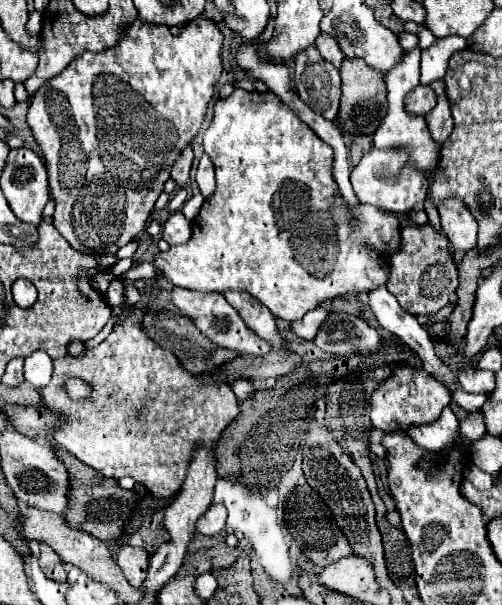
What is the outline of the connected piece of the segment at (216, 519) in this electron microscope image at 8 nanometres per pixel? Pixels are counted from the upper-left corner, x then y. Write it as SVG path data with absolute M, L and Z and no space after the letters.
M210 505L208 511L196 521L196 533L202 535L218 535L226 525L226 507Z

